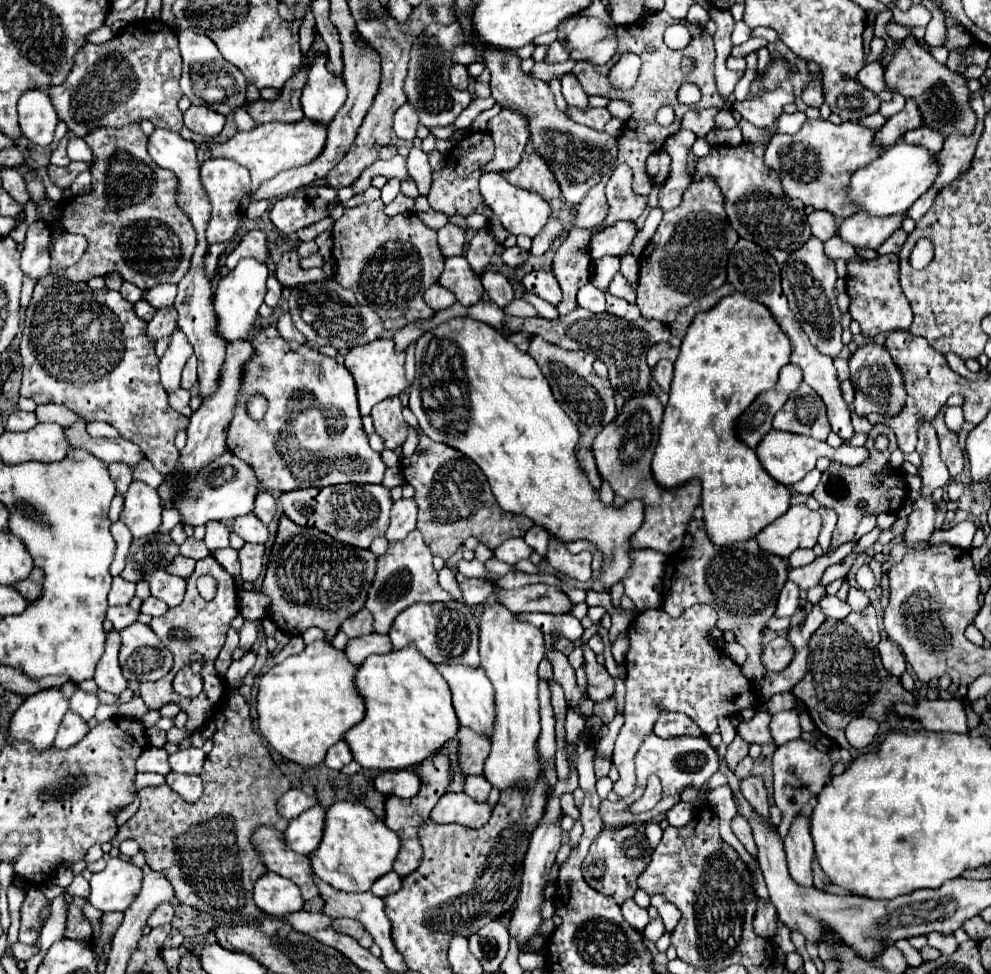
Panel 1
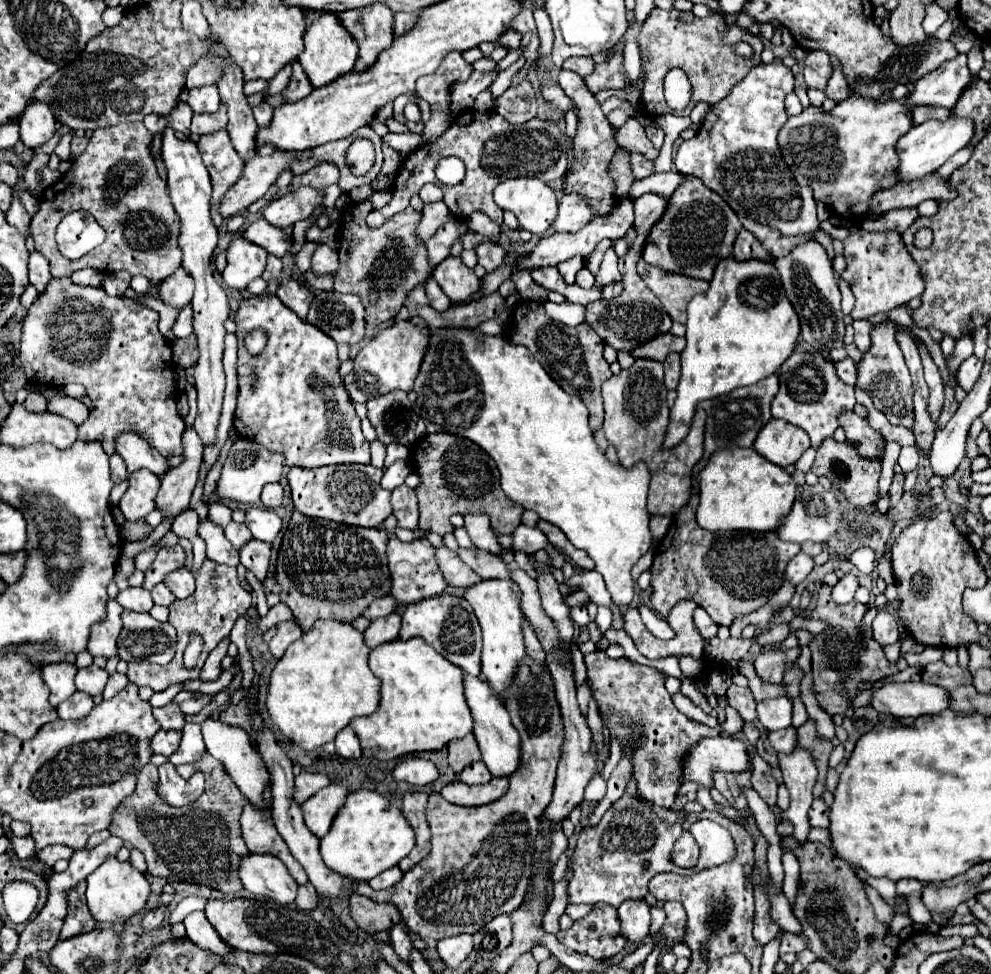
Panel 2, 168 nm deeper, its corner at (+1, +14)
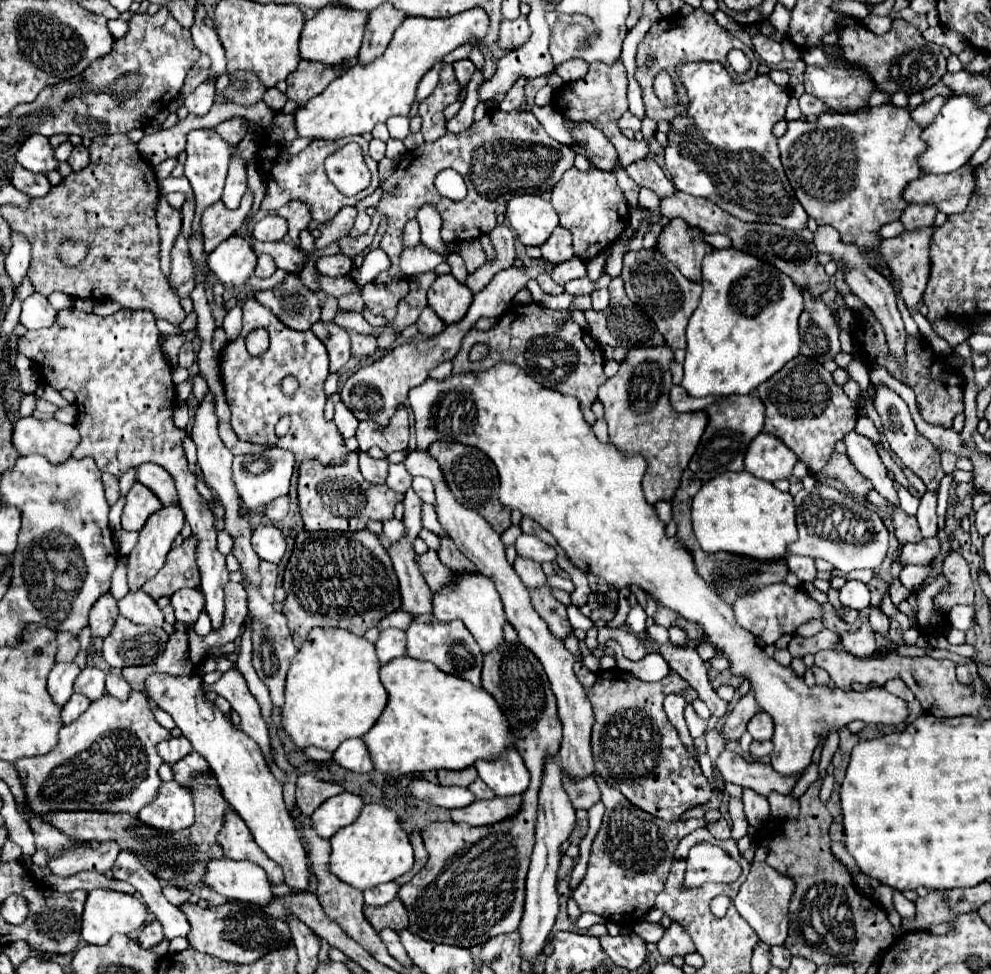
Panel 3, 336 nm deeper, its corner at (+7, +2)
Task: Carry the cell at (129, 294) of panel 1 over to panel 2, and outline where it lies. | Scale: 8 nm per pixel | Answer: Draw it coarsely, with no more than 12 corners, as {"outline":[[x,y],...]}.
{"outline":[[128,272],[106,274],[102,288],[108,296],[124,296]]}

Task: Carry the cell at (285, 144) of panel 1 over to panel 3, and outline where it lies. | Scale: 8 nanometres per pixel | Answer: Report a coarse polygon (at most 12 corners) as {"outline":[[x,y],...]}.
{"outline":[[476,6],[406,18],[386,52],[294,112],[338,142],[408,116],[424,74],[490,32]]}

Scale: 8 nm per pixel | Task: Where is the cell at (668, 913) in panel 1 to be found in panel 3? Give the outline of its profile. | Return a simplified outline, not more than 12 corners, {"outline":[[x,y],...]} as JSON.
{"outline":[[672,922],[658,942],[664,958],[696,952],[688,932]]}

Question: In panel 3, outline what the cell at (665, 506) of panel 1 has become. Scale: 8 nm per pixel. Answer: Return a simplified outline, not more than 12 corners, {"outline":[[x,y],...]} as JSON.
{"outline":[[668,346],[630,350],[598,390],[610,442],[672,500],[706,428],[670,412]]}

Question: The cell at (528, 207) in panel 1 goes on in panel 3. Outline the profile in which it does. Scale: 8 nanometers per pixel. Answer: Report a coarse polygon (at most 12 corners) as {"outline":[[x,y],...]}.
{"outline":[[514,196],[506,220],[524,246],[544,244],[558,226],[552,204]]}

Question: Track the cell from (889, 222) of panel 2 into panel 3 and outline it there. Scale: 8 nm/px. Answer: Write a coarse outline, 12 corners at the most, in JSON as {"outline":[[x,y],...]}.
{"outline":[[912,204],[902,212],[904,230],[932,226],[936,208]]}

